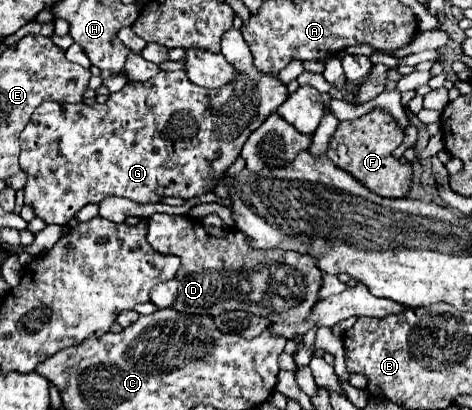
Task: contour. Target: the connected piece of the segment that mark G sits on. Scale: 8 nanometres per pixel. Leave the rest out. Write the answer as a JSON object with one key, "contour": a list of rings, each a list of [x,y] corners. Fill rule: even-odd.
{"contour":[[[237,28],[223,34],[221,50],[229,50],[229,64],[239,72],[239,80],[217,90],[199,88],[189,82],[183,70],[177,70],[159,72],[147,82],[127,82],[125,88],[111,94],[105,104],[41,104],[19,136],[21,170],[27,172],[25,204],[33,208],[35,216],[45,224],[65,224],[73,222],[85,204],[101,202],[103,196],[121,196],[149,204],[163,196],[189,200],[201,192],[209,192],[215,178],[235,162],[247,136],[289,96],[283,82],[259,72],[251,64],[251,52]]]}

